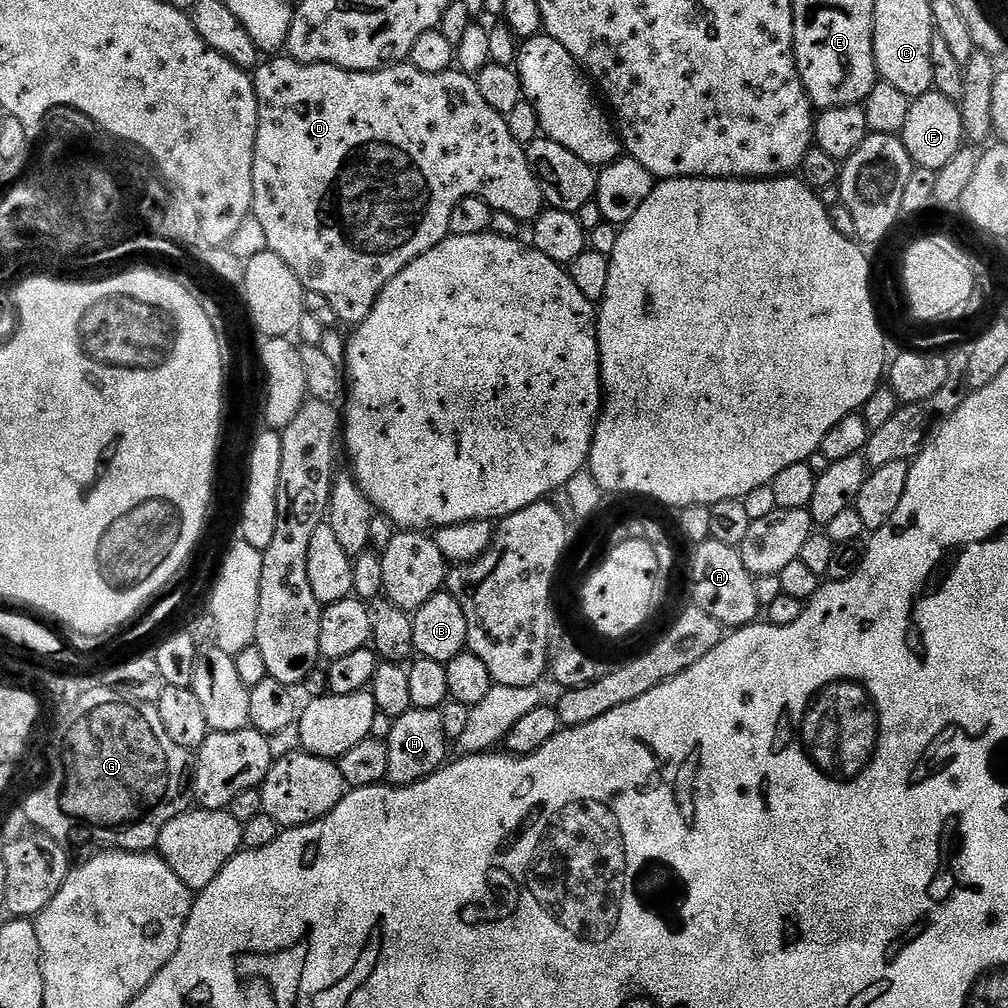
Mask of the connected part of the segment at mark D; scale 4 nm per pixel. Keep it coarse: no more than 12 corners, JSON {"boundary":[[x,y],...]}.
{"boundary":[[268,58],[251,216],[341,325],[450,234],[531,222],[469,73]]}

